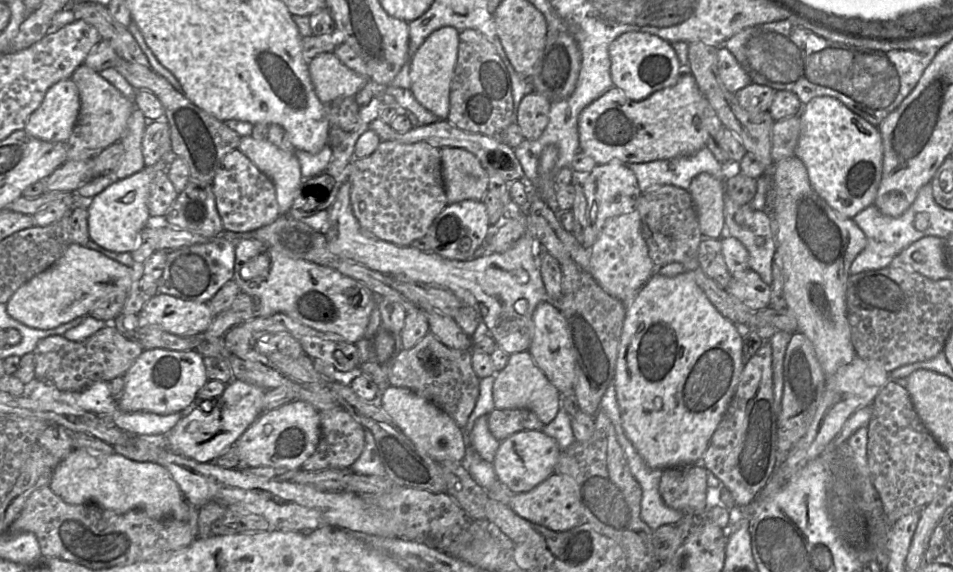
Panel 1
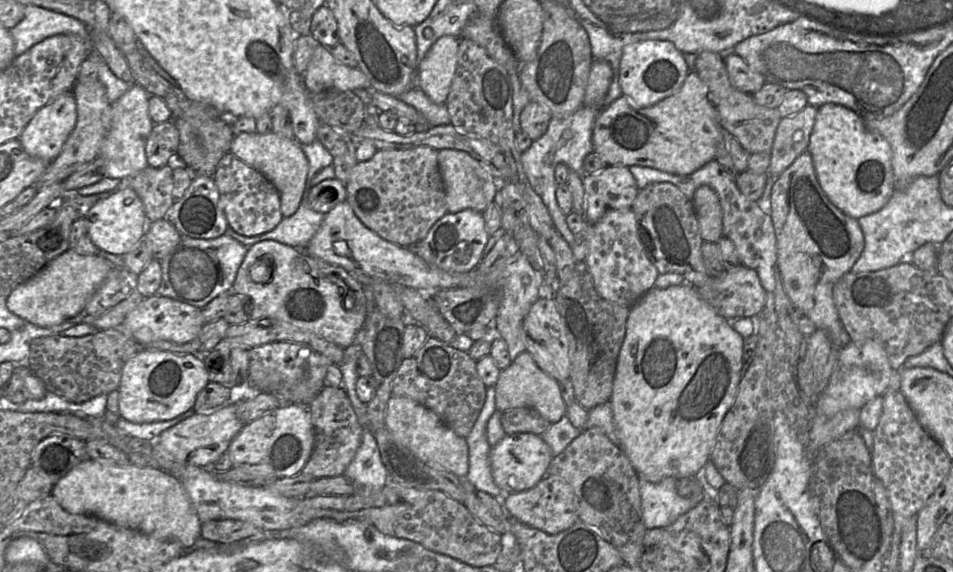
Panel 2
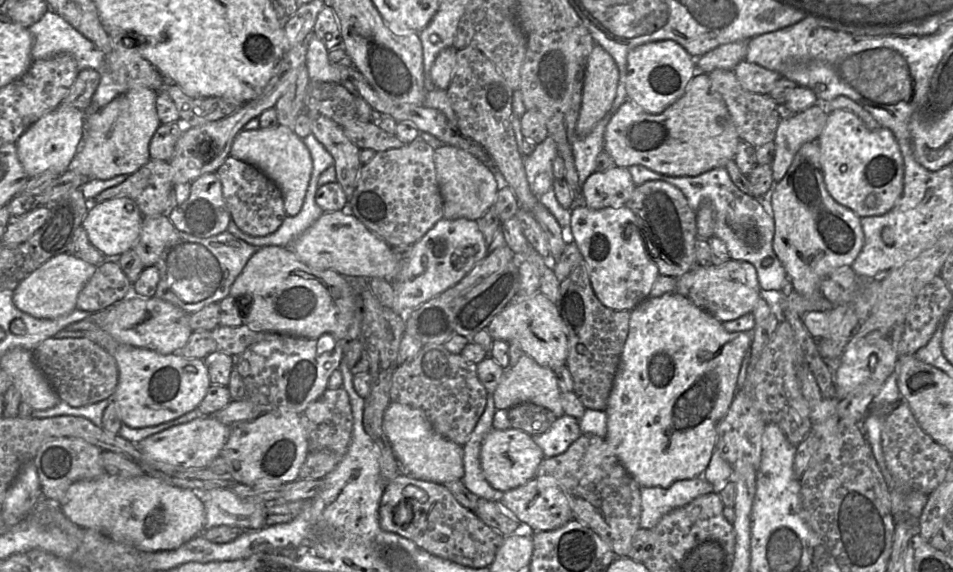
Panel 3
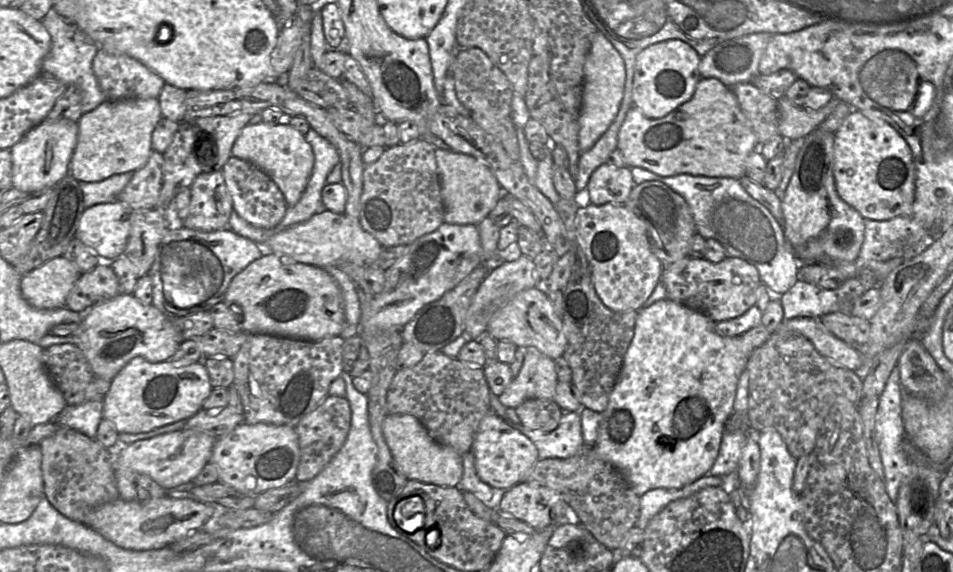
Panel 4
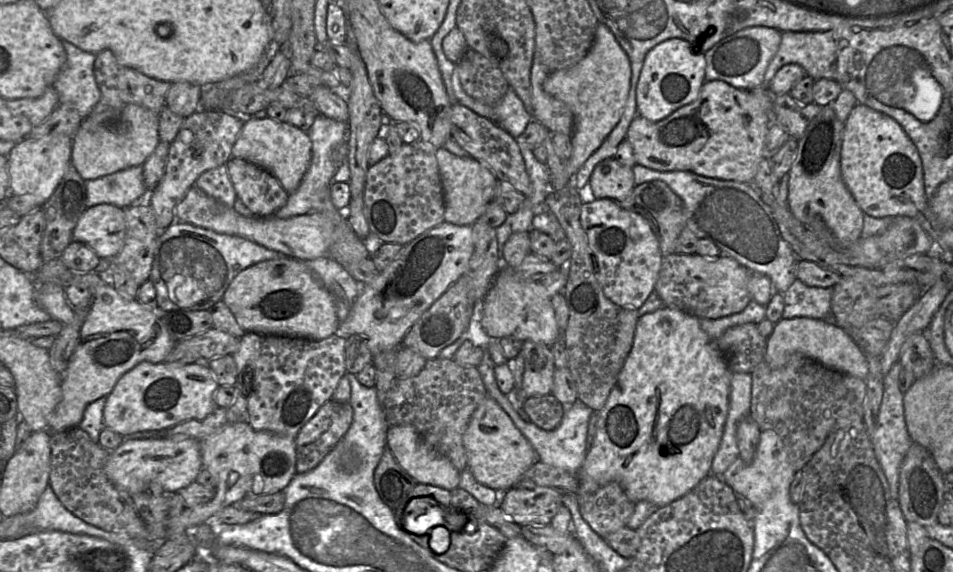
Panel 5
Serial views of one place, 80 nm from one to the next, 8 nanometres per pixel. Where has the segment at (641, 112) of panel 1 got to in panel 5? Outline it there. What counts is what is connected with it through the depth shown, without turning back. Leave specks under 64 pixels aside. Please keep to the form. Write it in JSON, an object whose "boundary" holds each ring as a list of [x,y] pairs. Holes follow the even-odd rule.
{"boundary":[[[721,80],[705,81],[695,101],[677,109],[668,117],[651,122],[637,115],[628,128],[626,140],[633,147],[636,163],[652,170],[690,171],[709,178],[753,183],[759,162],[767,157],[765,139],[772,121],[773,106],[769,114],[750,90],[734,88]]]}

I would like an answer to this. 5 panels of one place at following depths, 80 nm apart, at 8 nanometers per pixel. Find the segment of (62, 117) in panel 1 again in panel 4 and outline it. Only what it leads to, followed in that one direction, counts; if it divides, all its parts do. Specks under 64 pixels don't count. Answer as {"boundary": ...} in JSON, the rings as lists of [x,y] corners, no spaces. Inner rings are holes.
{"boundary":[[[68,119],[48,120],[29,130],[9,150],[12,157],[12,185],[20,191],[34,193],[54,187],[70,172],[70,160],[78,138],[78,122]]]}

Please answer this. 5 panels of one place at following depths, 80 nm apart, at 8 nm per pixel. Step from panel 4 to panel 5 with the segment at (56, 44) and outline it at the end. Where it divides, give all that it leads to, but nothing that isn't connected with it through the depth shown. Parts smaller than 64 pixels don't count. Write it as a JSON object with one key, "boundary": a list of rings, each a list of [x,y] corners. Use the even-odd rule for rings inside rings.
{"boundary":[[[62,40],[62,43],[66,61],[53,86],[58,92],[59,104],[73,104],[84,120],[100,100],[94,75],[96,54],[84,51],[67,40]]]}

